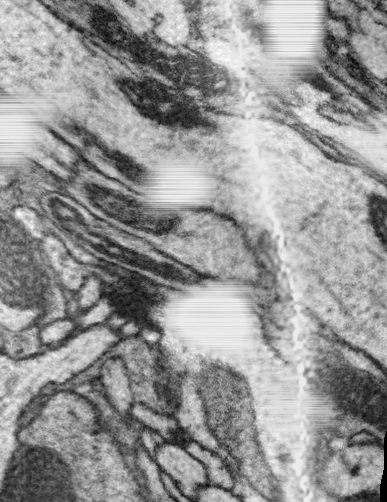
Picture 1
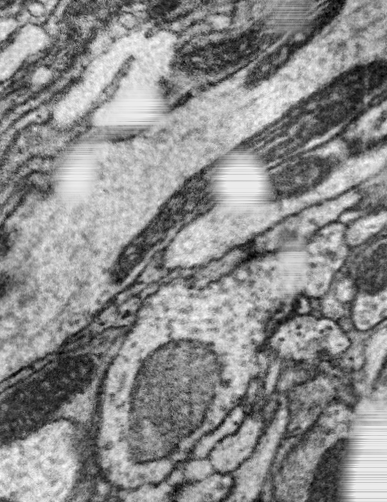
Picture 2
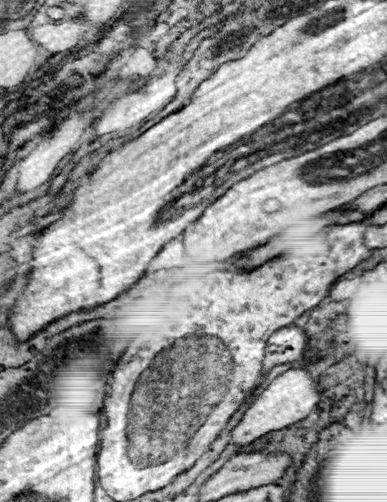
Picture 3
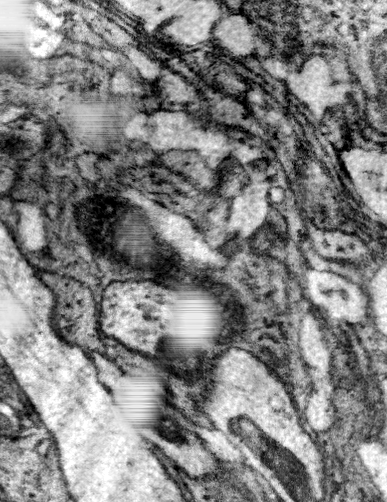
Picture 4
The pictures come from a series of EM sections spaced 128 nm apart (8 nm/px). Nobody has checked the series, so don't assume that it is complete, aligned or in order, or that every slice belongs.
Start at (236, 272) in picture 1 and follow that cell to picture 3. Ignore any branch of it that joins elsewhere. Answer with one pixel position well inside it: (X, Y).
(334, 176)

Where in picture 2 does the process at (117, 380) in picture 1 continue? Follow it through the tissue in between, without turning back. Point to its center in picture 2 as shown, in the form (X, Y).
(248, 480)

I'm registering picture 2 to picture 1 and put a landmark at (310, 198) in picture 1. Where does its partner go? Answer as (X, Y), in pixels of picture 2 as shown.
(86, 212)

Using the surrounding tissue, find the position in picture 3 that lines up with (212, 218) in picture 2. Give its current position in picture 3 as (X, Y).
(204, 217)

